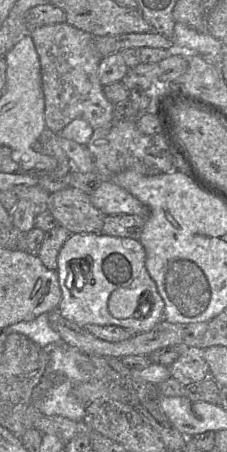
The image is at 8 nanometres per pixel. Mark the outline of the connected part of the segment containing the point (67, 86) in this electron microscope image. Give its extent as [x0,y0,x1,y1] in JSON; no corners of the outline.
[30,22,114,133]

